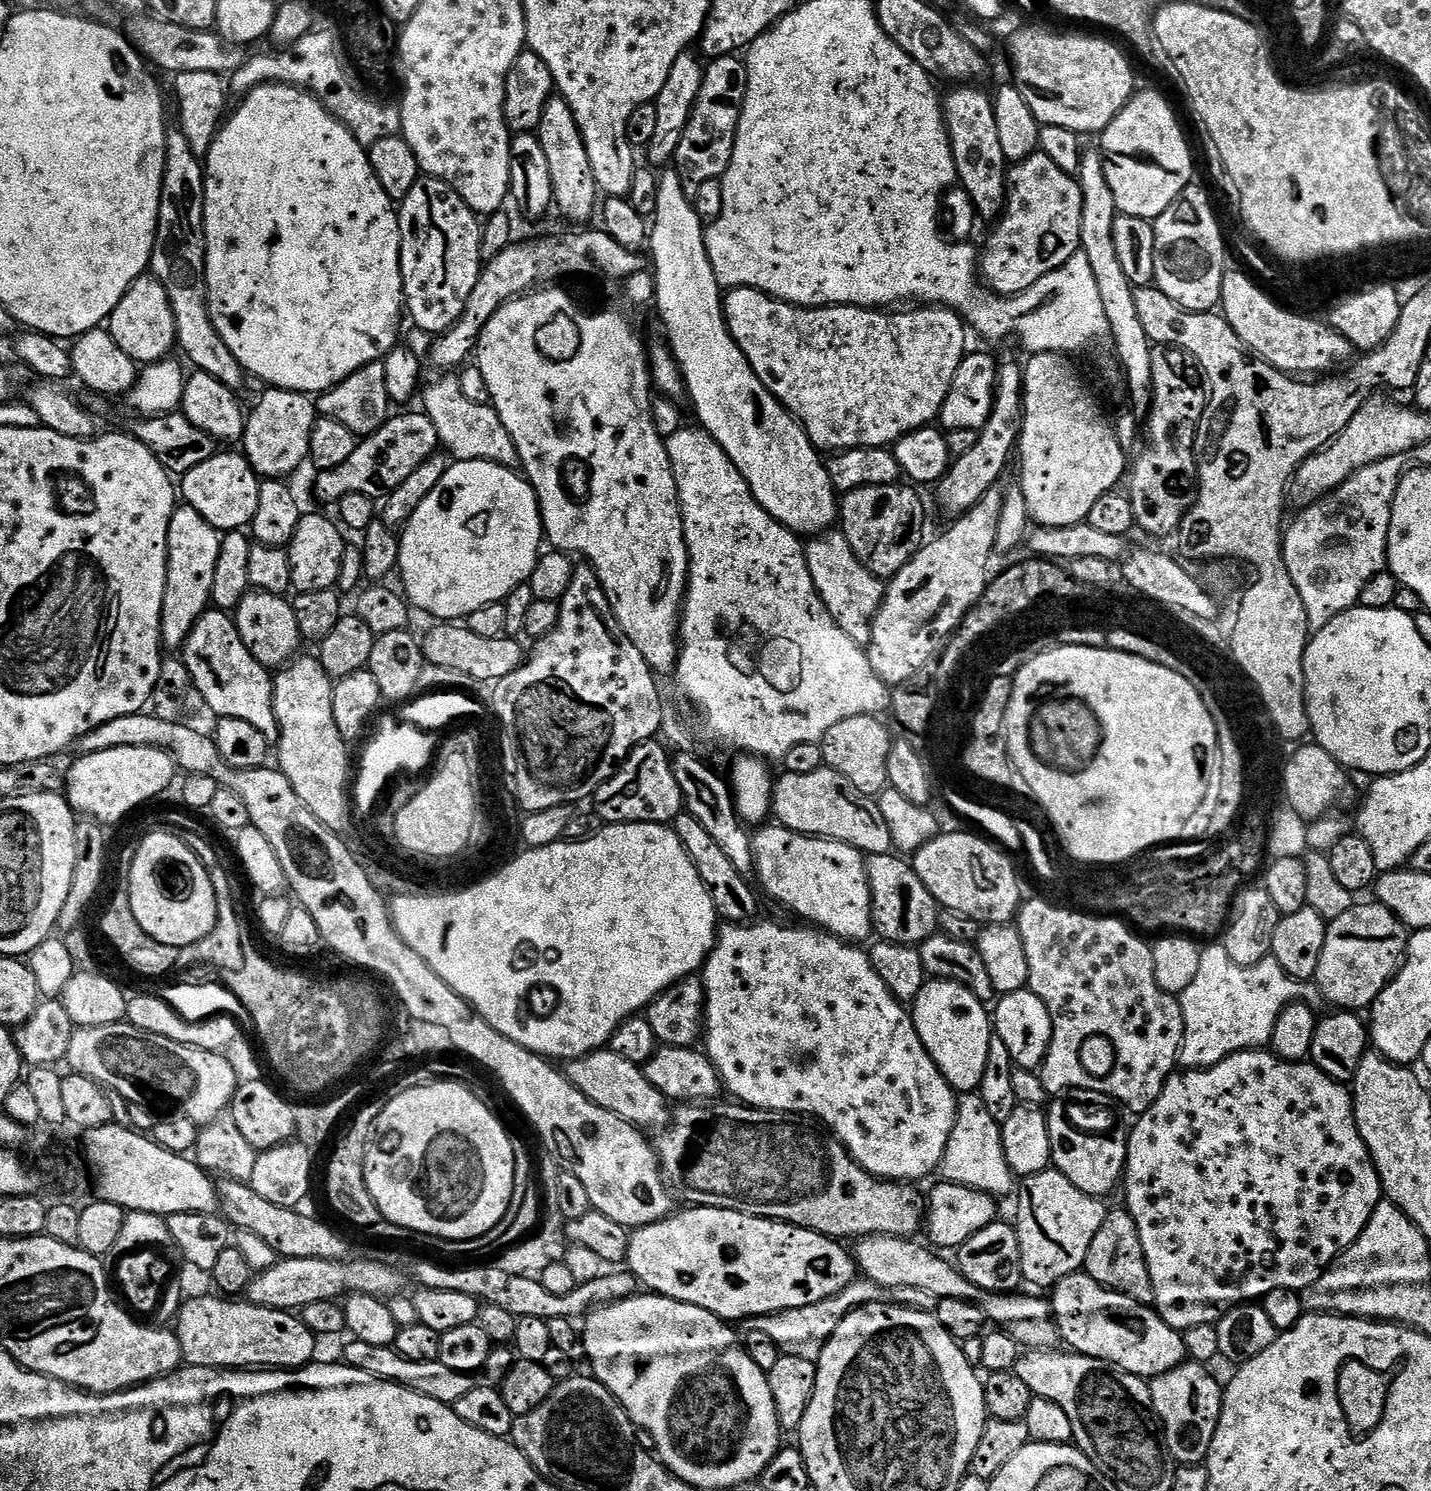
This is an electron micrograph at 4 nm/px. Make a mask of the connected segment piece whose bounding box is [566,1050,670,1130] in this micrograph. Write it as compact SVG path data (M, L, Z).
M597 1050L589 1056L579 1056L577 1060L567 1061L566 1075L575 1088L586 1094L586 1098L618 1114L618 1118L635 1124L641 1130L659 1129L670 1119L669 1101L650 1084L643 1067L634 1062L626 1062L626 1058L618 1058L618 1054L610 1050Z

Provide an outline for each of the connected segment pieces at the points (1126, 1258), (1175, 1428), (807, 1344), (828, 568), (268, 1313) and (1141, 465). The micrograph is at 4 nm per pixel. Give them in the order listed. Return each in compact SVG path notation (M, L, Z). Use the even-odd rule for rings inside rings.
M1126 1210L1109 1211L1098 1234L1094 1234L1094 1242L1090 1242L1090 1254L1086 1254L1083 1271L1103 1288L1126 1294L1126 1298L1139 1304L1155 1305L1154 1282L1150 1282L1150 1270L1146 1266L1142 1238L1138 1238L1138 1226Z
M1185 1362L1166 1374L1155 1377L1151 1381L1152 1401L1156 1407L1156 1417L1161 1422L1164 1433L1164 1445L1177 1465L1204 1464L1208 1459L1208 1451L1214 1442L1216 1427L1220 1421L1222 1407L1222 1384L1208 1373L1205 1365L1195 1362Z
M857 1278L853 1280L846 1290L826 1298L822 1302L814 1302L814 1306L802 1306L794 1310L776 1312L773 1316L758 1316L751 1321L751 1330L762 1330L780 1347L781 1353L786 1356L797 1356L807 1360L820 1359L826 1342L838 1330L838 1326L847 1318L855 1308L863 1308L865 1304L878 1304L882 1300L882 1289L873 1282Z
M829 530L811 537L807 541L804 553L810 570L810 578L814 578L814 586L818 590L830 618L834 618L834 622L838 622L838 626L842 626L842 631L847 637L852 638L856 644L866 646L870 642L872 633L872 618L878 614L884 601L885 581L879 580L874 574L870 574L870 570L866 570L866 566L862 566L862 562L850 548L850 542L846 542L843 531Z
M220 1294L213 1295L196 1296L193 1300L185 1299L174 1317L174 1323L176 1323L174 1331L178 1338L180 1354L185 1365L193 1368L219 1368L221 1370L295 1370L297 1368L306 1368L317 1359L316 1344L318 1344L318 1338L306 1327L299 1315L283 1312L282 1310L274 1310L266 1306L258 1306L257 1304L249 1304L247 1299L244 1298L225 1298Z
M1156 350L1152 353L1152 407L1146 419L1148 445L1141 450L1136 465L1130 468L1130 495L1136 528L1152 536L1168 536L1171 532L1173 535L1179 529L1182 518L1196 503L1196 427L1204 416L1210 395L1209 389L1204 386L1175 388L1172 384L1164 384L1164 380L1172 380L1176 376L1175 370L1168 368L1172 360L1164 352L1167 351Z

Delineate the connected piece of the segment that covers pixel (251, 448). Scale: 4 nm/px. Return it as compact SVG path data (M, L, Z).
M269 387L258 399L258 403L249 411L245 419L244 434L242 437L243 455L251 462L252 469L263 479L283 479L290 476L308 460L310 434L318 419L315 401L302 392L290 392L283 388Z

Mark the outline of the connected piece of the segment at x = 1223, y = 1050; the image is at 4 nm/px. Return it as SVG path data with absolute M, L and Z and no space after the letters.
M1212 942L1207 949L1201 951L1198 974L1190 982L1190 986L1178 996L1182 1006L1184 1019L1184 1044L1180 1048L1179 1063L1188 1070L1212 1068L1236 1052L1260 1050L1271 1045L1274 1034L1274 1022L1278 1022L1278 1014L1286 1010L1286 1006L1303 1001L1315 1005L1318 1000L1318 989L1315 983L1295 980L1274 959L1266 959L1254 966L1238 966L1230 954L1226 954L1223 943Z

